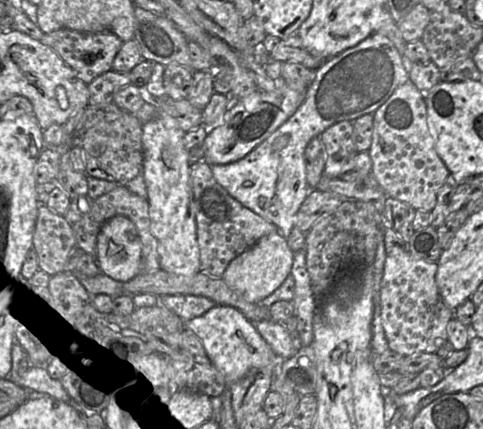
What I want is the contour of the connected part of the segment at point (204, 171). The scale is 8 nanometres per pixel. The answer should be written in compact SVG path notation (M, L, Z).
M204 160L190 165L190 185L200 251L199 272L215 279L222 279L233 259L252 247L261 237L278 232L273 223L255 214L230 196L215 180L211 165Z

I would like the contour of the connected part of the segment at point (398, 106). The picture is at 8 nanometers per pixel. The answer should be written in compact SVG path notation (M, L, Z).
M411 81L396 88L373 113L372 142L368 154L372 161L371 172L387 197L406 202L415 210L433 210L438 191L450 172L436 153L429 133L424 93Z

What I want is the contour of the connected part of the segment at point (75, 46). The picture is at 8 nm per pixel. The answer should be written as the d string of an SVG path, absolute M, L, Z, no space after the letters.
M66 28L48 34L44 33L40 42L52 48L87 85L98 76L112 70L114 58L124 43L111 32L87 33Z

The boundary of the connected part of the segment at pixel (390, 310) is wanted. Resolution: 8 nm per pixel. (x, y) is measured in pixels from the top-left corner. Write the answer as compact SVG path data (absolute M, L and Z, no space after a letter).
M410 252L387 255L380 283L381 323L389 349L403 356L416 353L435 353L448 340L447 324L453 311L443 302L435 281L438 265L415 258Z

